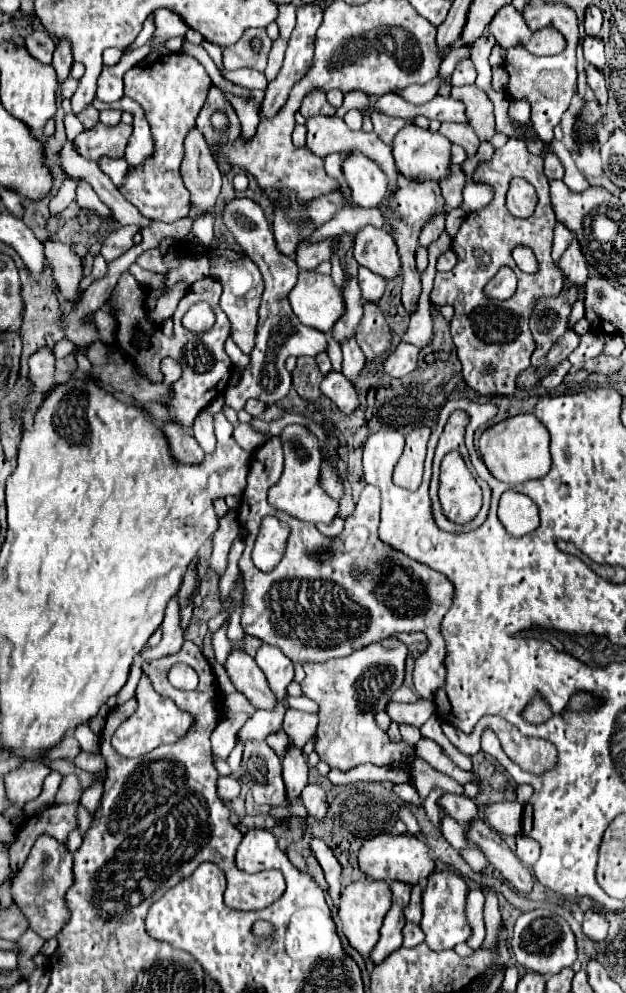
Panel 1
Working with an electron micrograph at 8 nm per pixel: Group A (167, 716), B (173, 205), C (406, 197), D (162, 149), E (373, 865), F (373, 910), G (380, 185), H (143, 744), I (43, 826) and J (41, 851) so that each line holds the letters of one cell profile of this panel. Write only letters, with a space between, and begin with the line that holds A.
A H
B D
C
E
F
G
I
J

